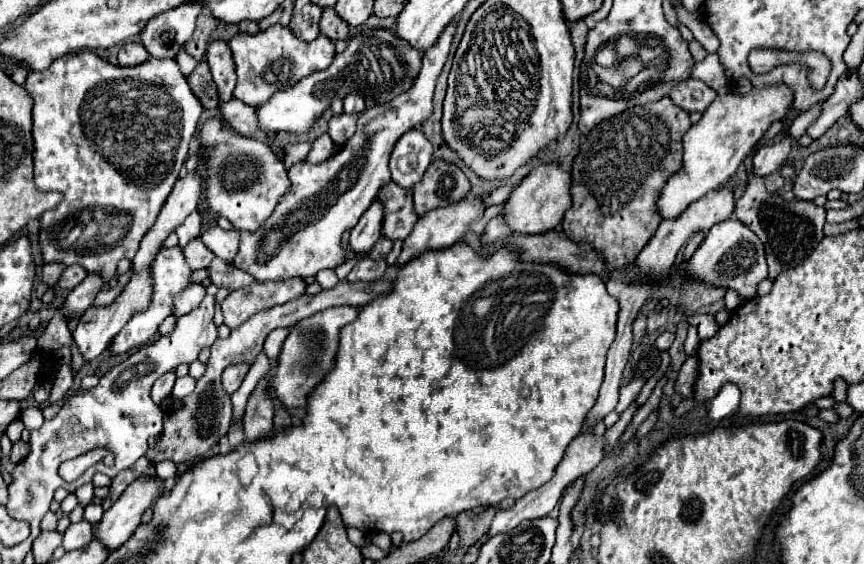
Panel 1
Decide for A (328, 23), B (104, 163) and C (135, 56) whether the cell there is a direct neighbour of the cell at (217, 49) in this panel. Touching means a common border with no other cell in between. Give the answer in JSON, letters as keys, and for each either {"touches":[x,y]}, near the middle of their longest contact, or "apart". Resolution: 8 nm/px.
{"A":"apart","B":"apart","C":"apart"}

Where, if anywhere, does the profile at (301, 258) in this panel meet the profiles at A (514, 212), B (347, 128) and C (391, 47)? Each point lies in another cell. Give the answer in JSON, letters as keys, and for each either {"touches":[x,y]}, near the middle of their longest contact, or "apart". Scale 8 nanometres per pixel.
{"A":"apart","B":{"touches":[352,134]},"C":{"touches":[407,89]}}

